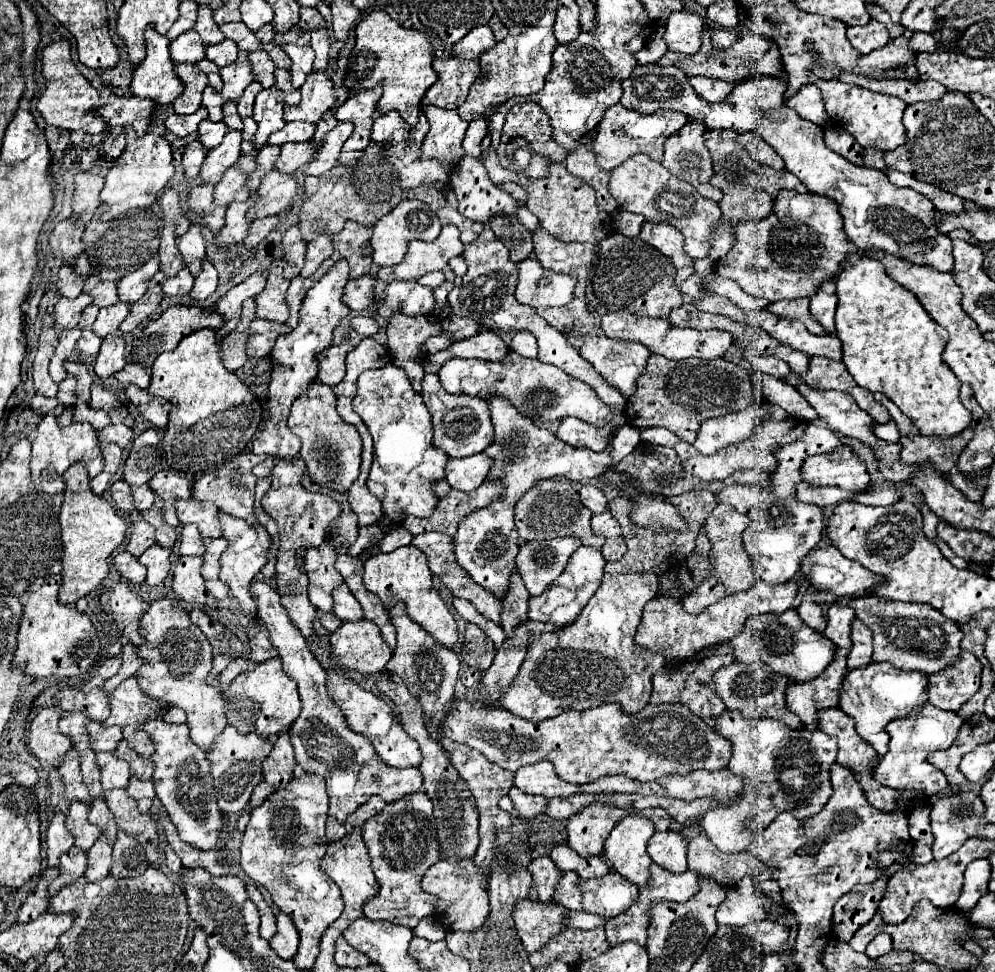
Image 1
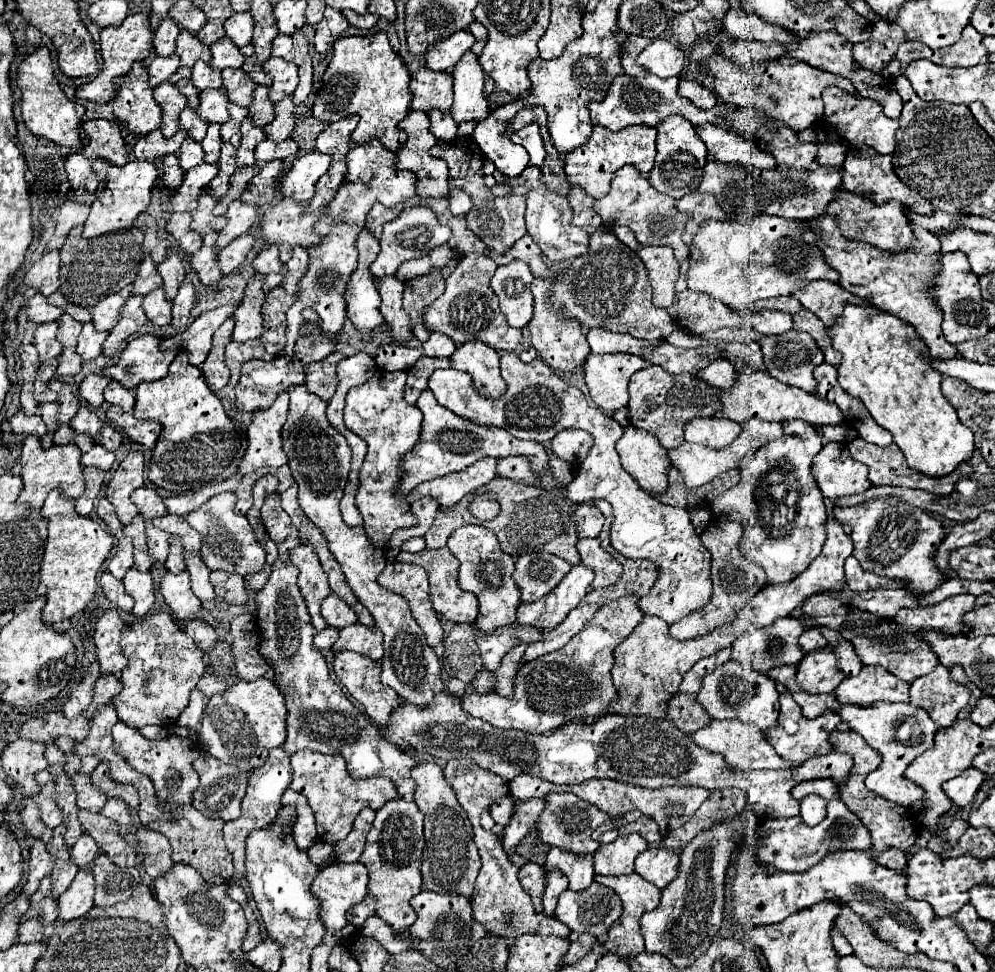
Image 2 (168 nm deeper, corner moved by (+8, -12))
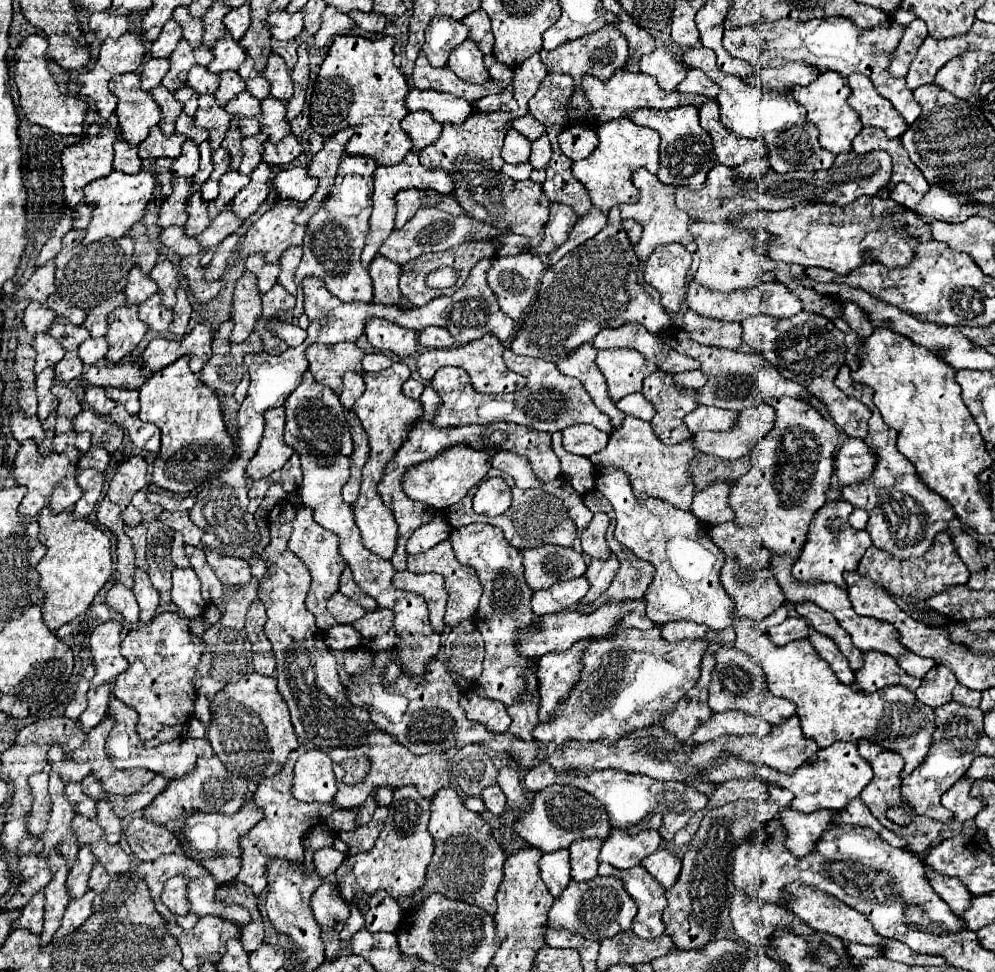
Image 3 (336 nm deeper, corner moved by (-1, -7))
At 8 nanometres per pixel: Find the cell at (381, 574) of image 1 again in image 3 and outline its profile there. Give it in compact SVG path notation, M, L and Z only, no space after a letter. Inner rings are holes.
M396 571L392 585L398 589L420 593L426 599L430 611L430 623L436 633L444 633L444 607L446 607L446 587L444 579L438 573L410 573L410 571Z

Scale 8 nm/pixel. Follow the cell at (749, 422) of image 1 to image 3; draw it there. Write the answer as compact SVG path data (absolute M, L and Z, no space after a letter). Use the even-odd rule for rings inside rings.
M700 405L692 413L684 417L684 423L688 425L690 433L700 433L700 431L728 431L736 425L738 415L726 409L716 409L716 407L706 407Z

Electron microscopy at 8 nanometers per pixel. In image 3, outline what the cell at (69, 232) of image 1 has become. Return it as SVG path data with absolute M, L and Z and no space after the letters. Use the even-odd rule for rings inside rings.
M50 259L46 265L38 267L32 277L16 291L14 301L24 301L24 299L32 299L32 301L40 301L46 303L48 295L56 293L56 261Z

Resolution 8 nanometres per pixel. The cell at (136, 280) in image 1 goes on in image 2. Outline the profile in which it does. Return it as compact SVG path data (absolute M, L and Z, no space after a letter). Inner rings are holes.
M127 286L127 288L119 290L119 292L115 292L115 294L103 298L103 300L99 300L91 308L91 316L93 316L91 322L93 322L93 326L95 326L97 332L109 332L117 324L117 320L119 320L119 308L129 298L129 294L131 294L131 286Z

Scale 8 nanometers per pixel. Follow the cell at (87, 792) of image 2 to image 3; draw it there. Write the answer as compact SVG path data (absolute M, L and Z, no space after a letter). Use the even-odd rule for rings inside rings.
M68 783L66 785L66 795L74 805L74 811L86 817L94 817L96 815L96 801L90 799L84 791L82 791L82 783Z

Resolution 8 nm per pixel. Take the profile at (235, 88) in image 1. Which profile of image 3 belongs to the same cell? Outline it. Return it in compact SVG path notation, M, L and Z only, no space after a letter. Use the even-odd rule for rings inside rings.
M200 95L198 99L198 111L194 115L196 125L206 127L210 133L210 147L216 151L232 123L232 115L216 103L214 95Z

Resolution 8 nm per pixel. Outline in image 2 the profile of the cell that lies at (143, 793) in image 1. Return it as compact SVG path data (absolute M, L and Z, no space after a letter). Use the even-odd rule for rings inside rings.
M109 798L109 800L105 802L105 806L101 808L101 814L107 816L109 820L113 820L113 822L119 826L119 834L121 834L121 836L125 836L127 832L131 832L131 828L133 828L131 810L129 810L129 806L127 806L123 800Z

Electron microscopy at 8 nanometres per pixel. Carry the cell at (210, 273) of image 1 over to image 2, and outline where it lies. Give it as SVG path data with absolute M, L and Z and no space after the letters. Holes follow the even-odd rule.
M185 280L181 286L179 286L179 292L177 292L177 296L173 298L173 326L175 328L185 328L185 324L189 322L189 312L191 312L191 308L195 306L195 300L197 300L197 296L195 296L195 288L193 288L193 284L189 282L189 280Z

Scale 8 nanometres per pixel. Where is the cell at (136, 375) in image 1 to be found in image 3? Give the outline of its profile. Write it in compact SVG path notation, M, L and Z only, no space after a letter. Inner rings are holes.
M108 387L106 397L114 399L116 403L122 403L128 413L138 413L138 391L136 389L118 389L118 387Z

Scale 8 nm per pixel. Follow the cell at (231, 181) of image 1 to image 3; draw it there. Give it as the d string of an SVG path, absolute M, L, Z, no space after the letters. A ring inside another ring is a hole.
M196 191L192 195L192 199L188 201L188 213L190 213L190 219L188 223L184 225L184 231L186 235L192 235L196 237L198 233L202 233L204 229L208 229L210 225L210 217L208 217L208 201L202 199L202 195Z

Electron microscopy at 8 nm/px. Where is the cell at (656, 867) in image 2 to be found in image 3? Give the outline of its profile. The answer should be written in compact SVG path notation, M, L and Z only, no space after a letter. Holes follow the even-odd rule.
M658 849L656 853L648 855L648 857L642 861L642 865L644 865L646 871L648 871L652 877L656 877L656 881L658 881L660 885L664 885L666 889L676 883L678 873L680 873L680 867L682 867L680 857L678 857L674 851L670 851L670 849Z

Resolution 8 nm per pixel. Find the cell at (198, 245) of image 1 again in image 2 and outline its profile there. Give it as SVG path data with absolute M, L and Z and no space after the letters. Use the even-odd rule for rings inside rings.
M167 252L167 258L157 266L157 272L163 278L163 290L167 300L173 300L177 294L177 288L185 280L185 268L183 268L181 256L177 252Z

